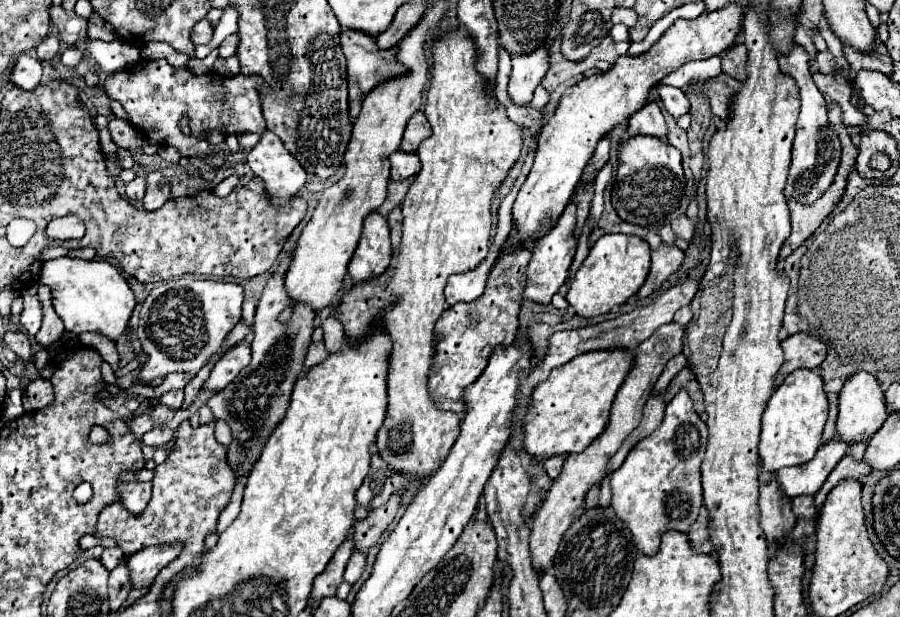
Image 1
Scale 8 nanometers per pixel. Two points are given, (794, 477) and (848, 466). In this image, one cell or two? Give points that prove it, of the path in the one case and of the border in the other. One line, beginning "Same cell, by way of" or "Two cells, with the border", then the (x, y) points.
Two cells, with the border (815, 495), (818, 494), (821, 486), (823, 486), (829, 474), (835, 469), (835, 466), (848, 453)

